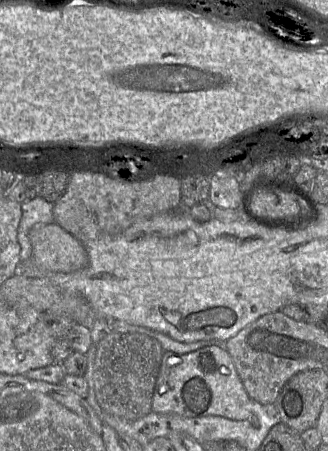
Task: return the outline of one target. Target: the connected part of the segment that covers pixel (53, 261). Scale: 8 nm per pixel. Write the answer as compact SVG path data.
M57 223L35 224L29 239L33 261L40 270L70 273L88 265L84 245Z

